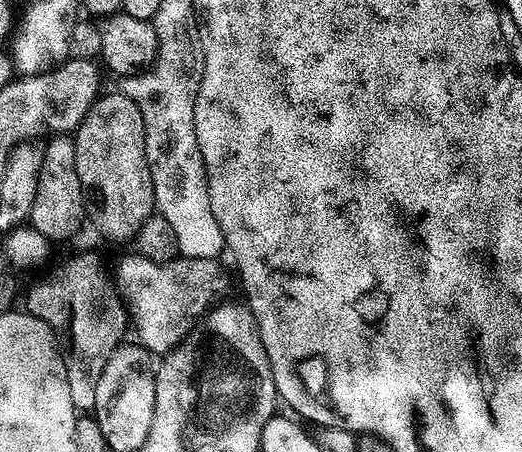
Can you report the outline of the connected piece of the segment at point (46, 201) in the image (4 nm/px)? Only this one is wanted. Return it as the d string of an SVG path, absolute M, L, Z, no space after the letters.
M57 135L49 146L44 146L39 167L39 187L35 187L35 203L31 203L28 224L50 243L65 241L81 229L81 220L87 217L85 191L79 183L79 171L75 167L75 147L66 136Z

